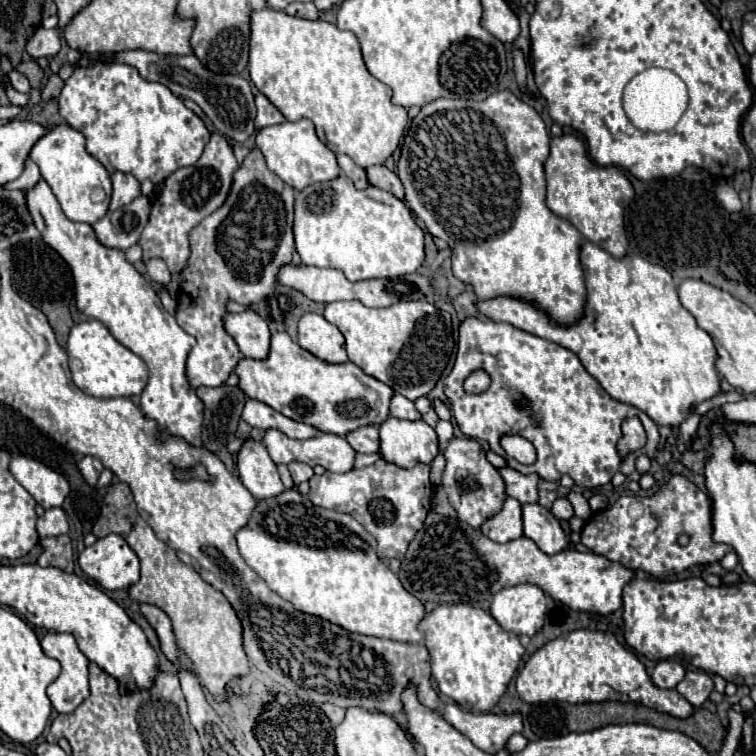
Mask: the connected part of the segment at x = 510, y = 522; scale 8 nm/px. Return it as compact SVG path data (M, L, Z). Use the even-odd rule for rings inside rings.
M509 497L505 501L505 507L501 509L501 513L497 513L493 519L483 523L481 533L497 543L507 543L507 541L519 539L523 535L521 503L513 497Z

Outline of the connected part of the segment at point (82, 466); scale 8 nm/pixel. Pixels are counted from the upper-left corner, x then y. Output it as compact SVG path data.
M83 457L83 459L79 461L79 471L81 471L83 479L85 479L91 487L97 485L97 479L99 479L99 475L101 475L103 469L105 469L105 467L103 467L103 463L101 463L97 457Z

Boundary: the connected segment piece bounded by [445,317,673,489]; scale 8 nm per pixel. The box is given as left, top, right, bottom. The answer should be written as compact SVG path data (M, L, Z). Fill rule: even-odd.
M477 317L465 319L458 332L457 361L445 379L445 395L451 401L457 425L467 437L487 441L491 451L503 457L507 457L507 453L501 447L501 437L519 435L531 441L537 449L537 461L533 465L509 463L515 471L525 475L537 473L545 481L559 481L561 475L567 473L577 485L587 489L607 485L617 471L631 475L637 453L631 453L625 463L621 463L615 451L615 443L623 437L621 421L629 417L639 417L647 433L647 443L639 455L647 455L659 461L659 465L667 465L673 459L671 451L659 449L661 437L657 425L637 407L613 401L597 379L585 371L573 351L509 323ZM473 371L485 371L491 377L487 391L471 395L463 389L465 377Z

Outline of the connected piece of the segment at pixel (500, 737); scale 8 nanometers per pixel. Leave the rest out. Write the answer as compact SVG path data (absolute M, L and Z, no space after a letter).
M445 705L443 719L463 733L475 747L495 755L505 747L513 733L521 733L521 715L495 715L495 713L471 713L459 705Z

